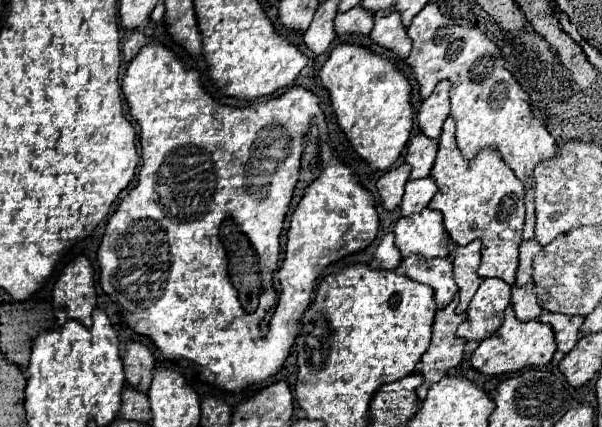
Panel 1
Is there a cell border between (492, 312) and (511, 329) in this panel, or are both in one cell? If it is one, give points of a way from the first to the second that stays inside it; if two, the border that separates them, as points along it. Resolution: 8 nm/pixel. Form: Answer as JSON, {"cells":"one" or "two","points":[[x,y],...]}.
{"cells":"two","points":[[480,343],[484,338],[491,336],[502,326],[506,308],[511,305]]}

